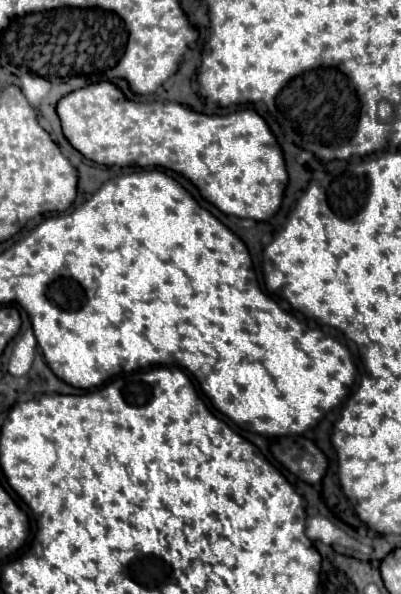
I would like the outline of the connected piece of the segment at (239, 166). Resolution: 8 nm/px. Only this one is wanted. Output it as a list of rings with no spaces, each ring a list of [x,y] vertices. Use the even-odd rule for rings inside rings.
[[[98,82],[64,96],[58,102],[58,116],[62,122],[64,136],[70,140],[70,144],[80,154],[98,164],[138,168],[156,166],[178,172],[190,178],[202,192],[202,196],[208,202],[212,202],[218,210],[238,218],[268,220],[280,208],[288,184],[286,162],[282,148],[278,146],[278,140],[274,138],[274,134],[270,134],[270,126],[266,126],[266,120],[256,110],[248,108],[228,116],[208,116],[176,102],[132,102],[126,100],[120,88],[112,82]]]

